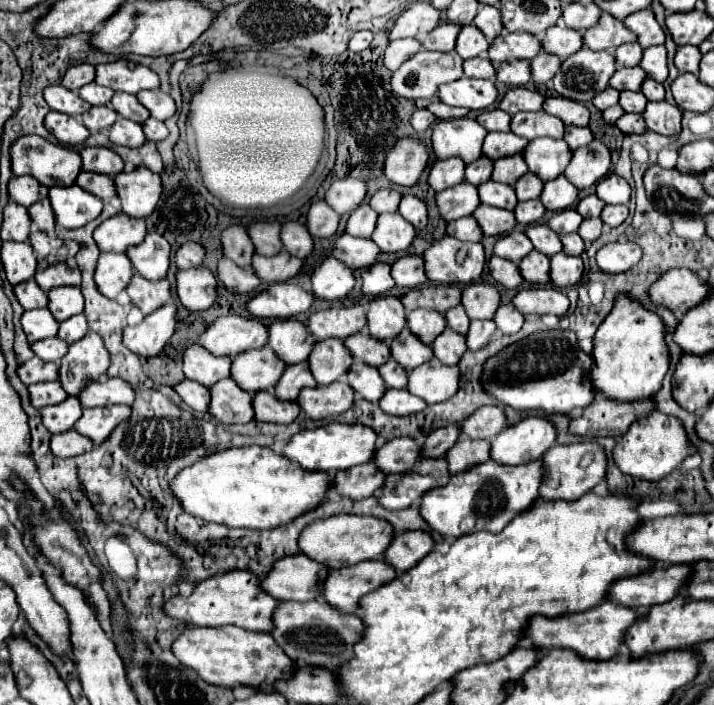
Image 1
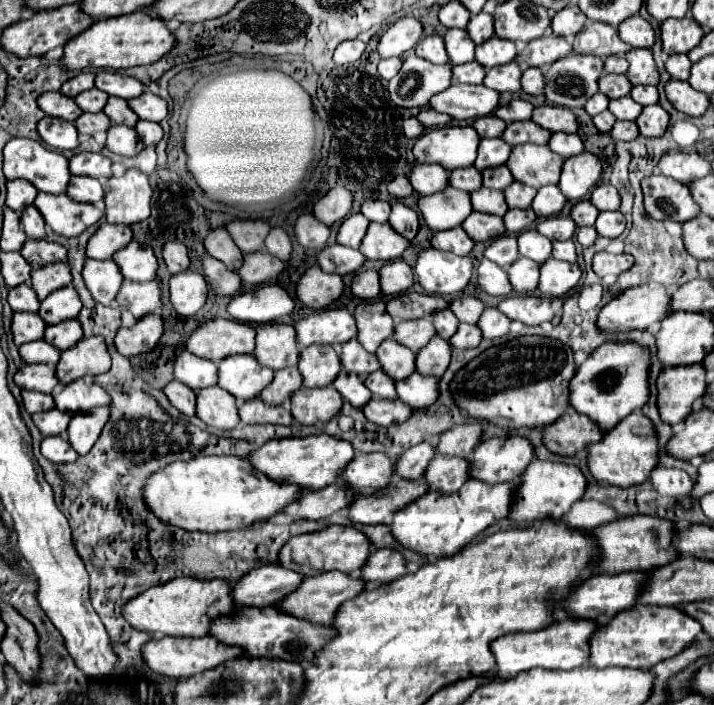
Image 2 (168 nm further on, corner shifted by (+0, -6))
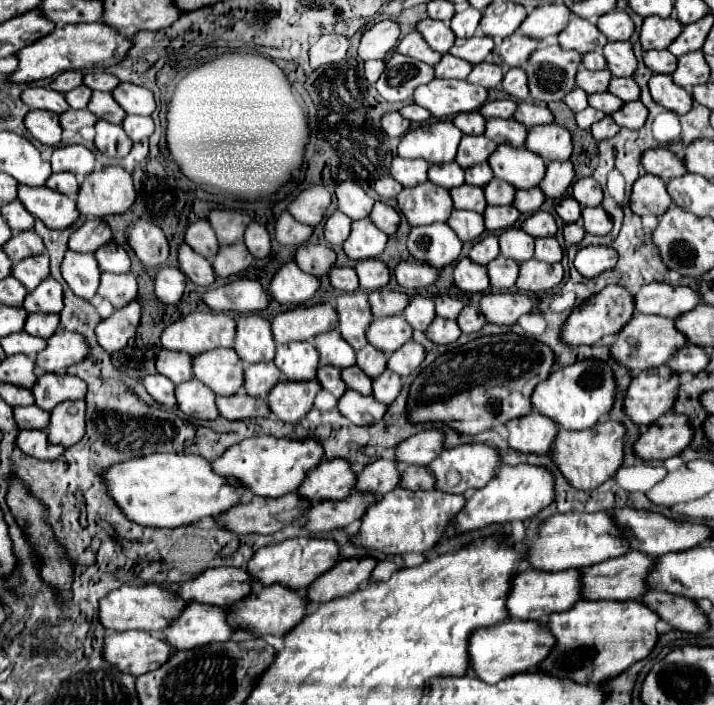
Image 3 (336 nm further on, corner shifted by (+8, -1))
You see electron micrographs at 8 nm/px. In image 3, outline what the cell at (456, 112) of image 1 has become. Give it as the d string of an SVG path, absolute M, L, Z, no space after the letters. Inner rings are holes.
M410 103L410 105L402 107L402 109L400 109L400 115L404 115L408 121L416 121L416 123L422 123L422 121L430 119L430 113L424 111L424 109L422 109L420 105L416 105L416 103Z

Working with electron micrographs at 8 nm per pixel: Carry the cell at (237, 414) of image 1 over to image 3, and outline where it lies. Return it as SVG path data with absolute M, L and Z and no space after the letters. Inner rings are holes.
M190 379L176 387L176 403L180 411L194 419L216 419L220 413L214 399L216 395L204 387L204 383L198 383L198 379Z

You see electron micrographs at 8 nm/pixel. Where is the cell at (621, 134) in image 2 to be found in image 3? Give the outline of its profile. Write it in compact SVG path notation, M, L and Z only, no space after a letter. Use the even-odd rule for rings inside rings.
M604 117L600 123L594 123L594 125L590 127L590 135L592 135L596 141L610 139L610 137L614 137L618 131L620 131L620 127L618 127L610 117Z

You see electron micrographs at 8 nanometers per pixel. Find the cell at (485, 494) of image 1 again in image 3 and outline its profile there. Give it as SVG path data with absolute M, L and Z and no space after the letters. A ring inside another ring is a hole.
M402 487L392 489L388 495L378 497L368 505L364 517L360 519L360 531L352 537L352 543L362 549L380 551L386 555L402 553L422 553L432 549L442 537L446 525L464 507L466 499L462 495L448 495L444 491L408 491Z

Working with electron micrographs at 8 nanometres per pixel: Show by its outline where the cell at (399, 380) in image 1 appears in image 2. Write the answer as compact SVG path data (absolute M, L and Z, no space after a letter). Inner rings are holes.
M384 370L368 374L364 382L376 398L390 398L390 400L396 398L396 384Z

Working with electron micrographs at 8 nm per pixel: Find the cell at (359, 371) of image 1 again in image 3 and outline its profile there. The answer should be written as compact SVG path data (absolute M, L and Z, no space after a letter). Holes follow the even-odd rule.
M332 365L320 367L320 369L318 369L318 373L316 373L316 379L318 379L320 387L322 387L322 389L326 389L326 391L330 391L336 399L340 399L340 397L342 397L342 393L346 391L344 381L340 379L340 371L338 371L336 367L332 367Z

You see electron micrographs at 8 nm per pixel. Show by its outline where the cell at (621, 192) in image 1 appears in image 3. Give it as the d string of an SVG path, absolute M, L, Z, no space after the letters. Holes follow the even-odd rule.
M584 177L574 181L572 197L580 203L580 207L598 207L602 203L602 187L594 177Z

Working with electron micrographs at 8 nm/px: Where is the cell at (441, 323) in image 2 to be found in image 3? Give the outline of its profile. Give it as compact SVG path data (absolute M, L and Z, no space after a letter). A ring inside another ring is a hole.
M416 295L416 297L410 299L408 307L404 309L404 319L412 325L412 329L426 331L428 323L432 323L434 317L436 317L436 313L434 313L434 301L430 297Z

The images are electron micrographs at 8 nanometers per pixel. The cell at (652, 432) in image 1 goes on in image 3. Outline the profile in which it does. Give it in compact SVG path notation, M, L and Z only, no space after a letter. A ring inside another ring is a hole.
M602 419L588 431L564 431L560 429L554 445L550 449L550 457L558 471L566 477L566 481L576 489L596 489L604 481L612 479L618 467L622 465L622 443L624 443L626 427L622 423L614 423Z

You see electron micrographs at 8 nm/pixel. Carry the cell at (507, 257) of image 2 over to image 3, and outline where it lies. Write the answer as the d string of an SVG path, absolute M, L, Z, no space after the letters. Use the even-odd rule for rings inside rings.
M494 235L482 237L480 241L474 243L474 247L470 249L470 259L478 265L488 265L492 259L496 259L500 255L500 245L498 239Z

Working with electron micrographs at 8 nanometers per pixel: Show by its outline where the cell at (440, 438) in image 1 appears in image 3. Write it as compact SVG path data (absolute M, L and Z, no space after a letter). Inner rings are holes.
M380 459L362 469L356 477L354 489L360 493L372 493L374 497L382 497L392 491L400 483L400 473L394 461Z

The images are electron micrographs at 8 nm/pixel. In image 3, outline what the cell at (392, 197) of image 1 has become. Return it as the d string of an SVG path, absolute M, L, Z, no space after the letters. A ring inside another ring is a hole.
M336 181L334 195L338 201L338 209L348 215L352 221L364 219L370 215L374 199L366 195L366 191L354 181Z

